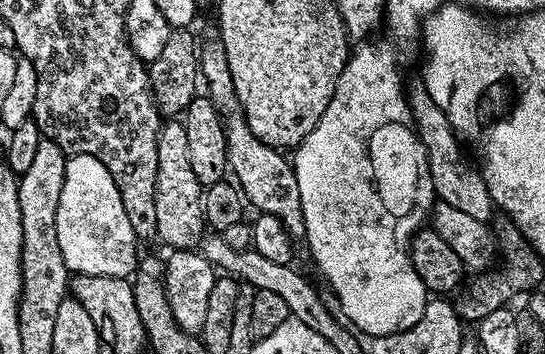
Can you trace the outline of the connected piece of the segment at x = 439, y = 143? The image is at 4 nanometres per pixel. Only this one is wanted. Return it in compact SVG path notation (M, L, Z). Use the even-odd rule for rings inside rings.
M415 83L412 89L410 86L409 104L413 128L427 152L429 175L433 179L436 198L449 203L449 207L458 207L460 211L465 211L465 215L473 215L473 219L490 222L493 206L487 184L482 172L463 158L463 153L459 150L460 138L455 136L455 128L449 123L447 113L441 111L437 103L433 103L433 99L427 94L427 88L422 83Z

